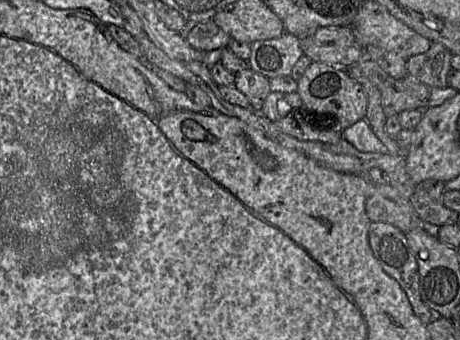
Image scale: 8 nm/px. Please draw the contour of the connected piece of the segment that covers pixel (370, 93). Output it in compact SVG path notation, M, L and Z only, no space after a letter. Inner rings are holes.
M364 76L354 78L364 89L368 105L366 115L363 120L370 125L373 133L386 146L390 155L398 155L399 147L394 138L391 138L385 131L385 120L387 116L381 106L381 95L377 87Z

